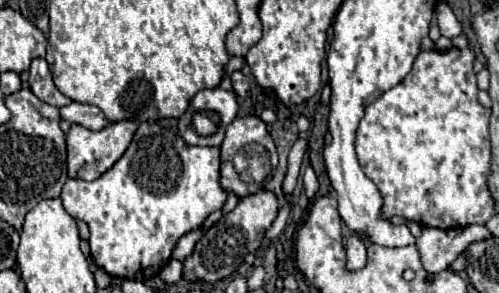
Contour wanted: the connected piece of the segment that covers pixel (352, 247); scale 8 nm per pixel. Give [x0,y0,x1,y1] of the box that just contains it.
[346,235,366,271]

